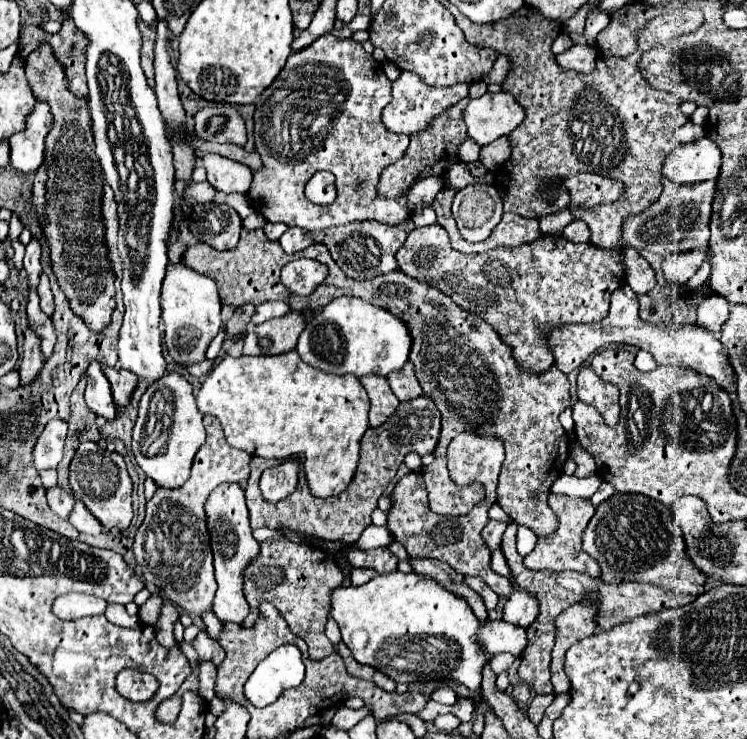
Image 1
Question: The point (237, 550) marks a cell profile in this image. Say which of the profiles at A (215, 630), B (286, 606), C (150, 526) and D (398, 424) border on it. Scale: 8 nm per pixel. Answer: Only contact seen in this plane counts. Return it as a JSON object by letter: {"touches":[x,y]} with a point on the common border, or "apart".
{"A":{"touches":[218,617]},"B":{"touches":[243,585]},"C":{"touches":[210,537]},"D":{"touches":[247,509]}}

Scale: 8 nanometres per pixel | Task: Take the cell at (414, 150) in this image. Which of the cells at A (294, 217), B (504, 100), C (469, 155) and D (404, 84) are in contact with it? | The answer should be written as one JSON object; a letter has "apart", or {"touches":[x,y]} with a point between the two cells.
{"A":{"touches":[386,167]},"B":{"touches":[462,119]},"C":{"touches":[459,148]},"D":{"touches":[437,114]}}

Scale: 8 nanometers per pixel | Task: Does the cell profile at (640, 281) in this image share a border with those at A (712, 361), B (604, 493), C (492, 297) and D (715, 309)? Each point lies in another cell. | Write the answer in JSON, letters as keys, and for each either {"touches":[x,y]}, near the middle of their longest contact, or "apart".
{"A":{"touches":[631,288]},"B":"apart","C":{"touches":[622,266]},"D":"apart"}

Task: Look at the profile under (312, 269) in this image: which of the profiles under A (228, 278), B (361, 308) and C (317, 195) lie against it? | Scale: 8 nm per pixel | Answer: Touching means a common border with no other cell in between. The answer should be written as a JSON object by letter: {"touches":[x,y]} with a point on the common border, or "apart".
{"A":{"touches":[281,272]},"B":"apart","C":"apart"}

